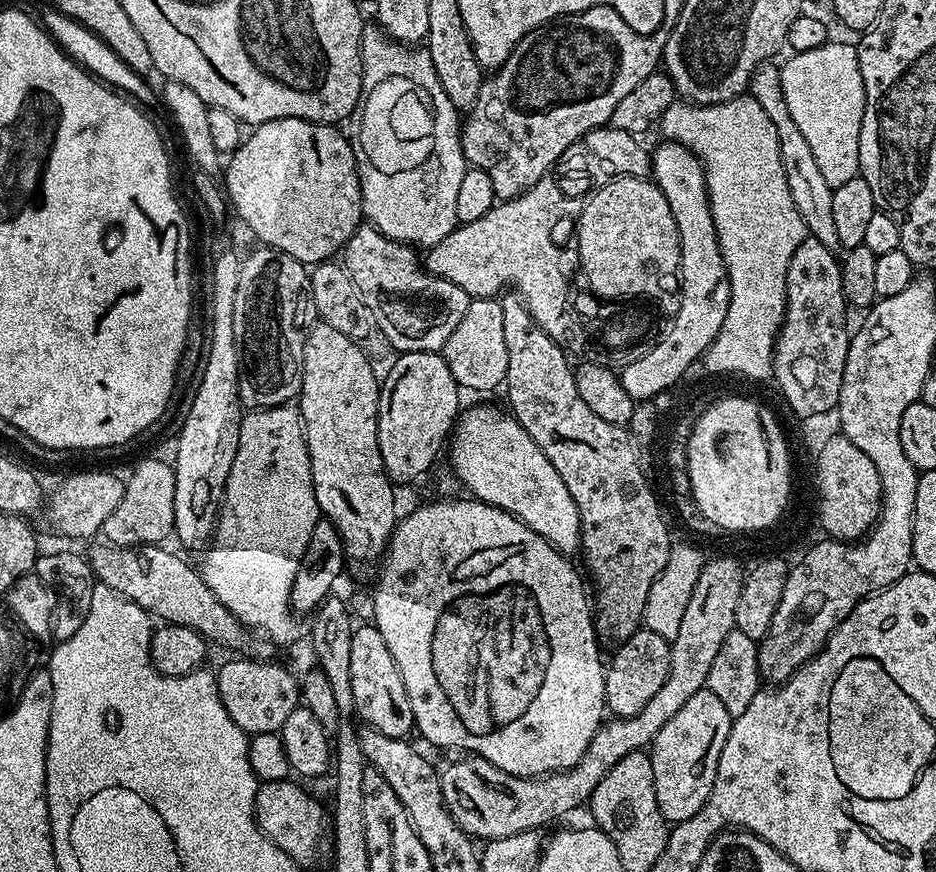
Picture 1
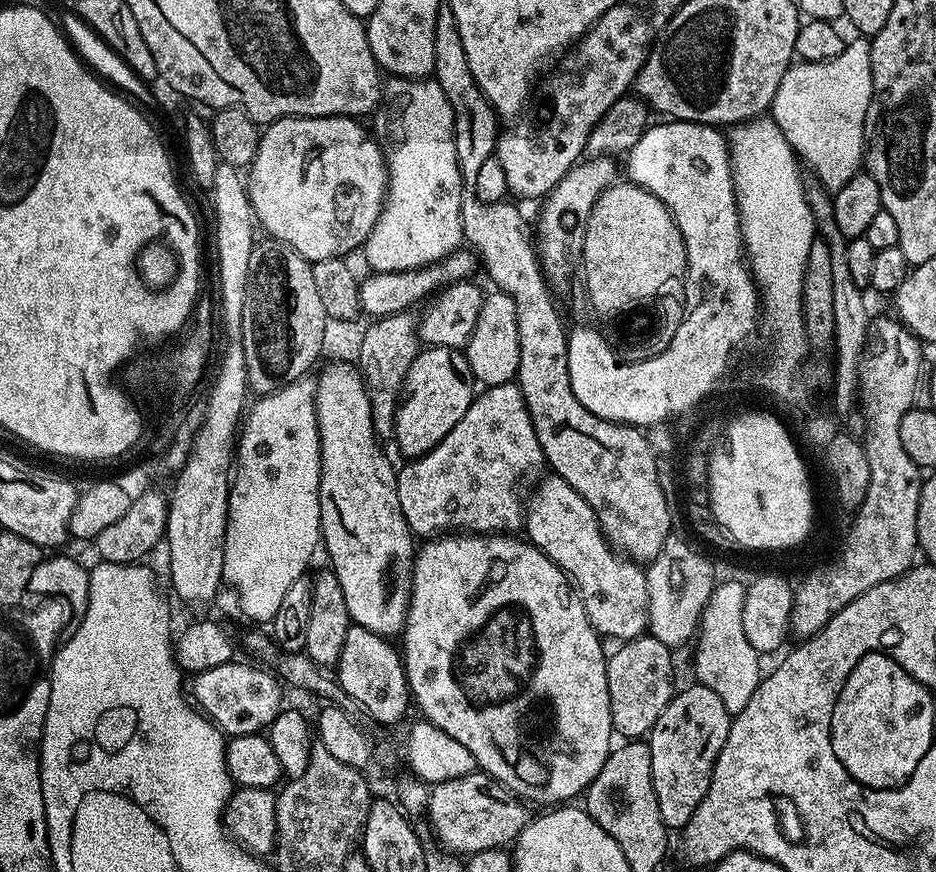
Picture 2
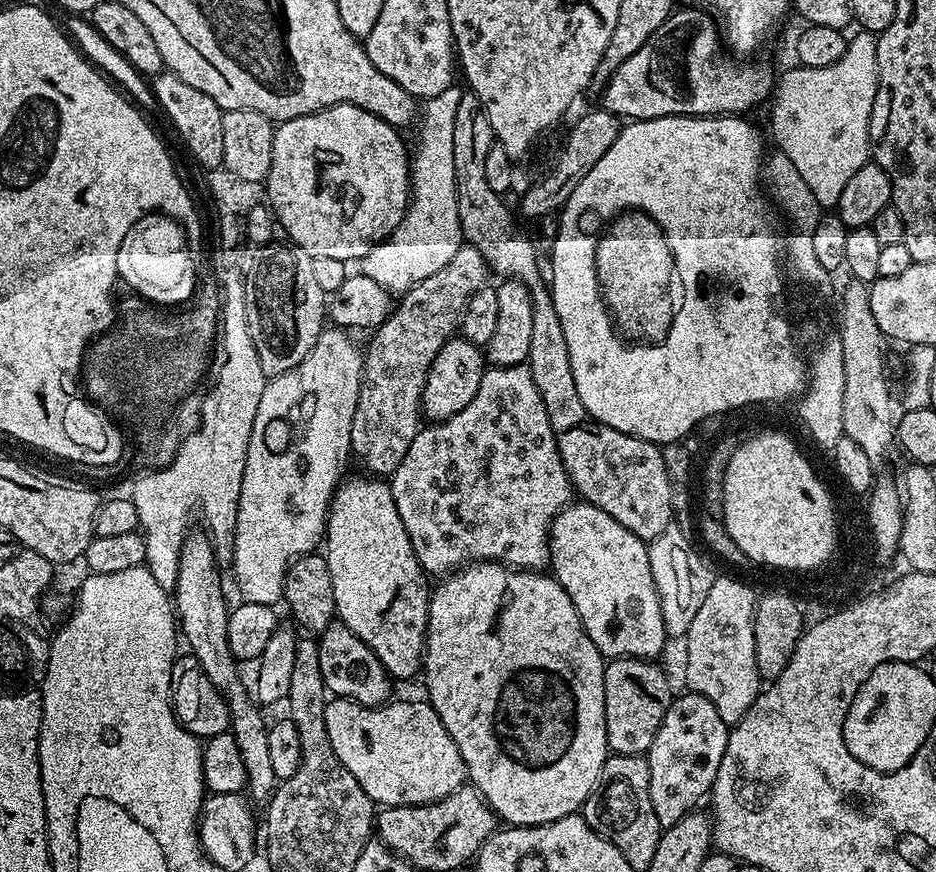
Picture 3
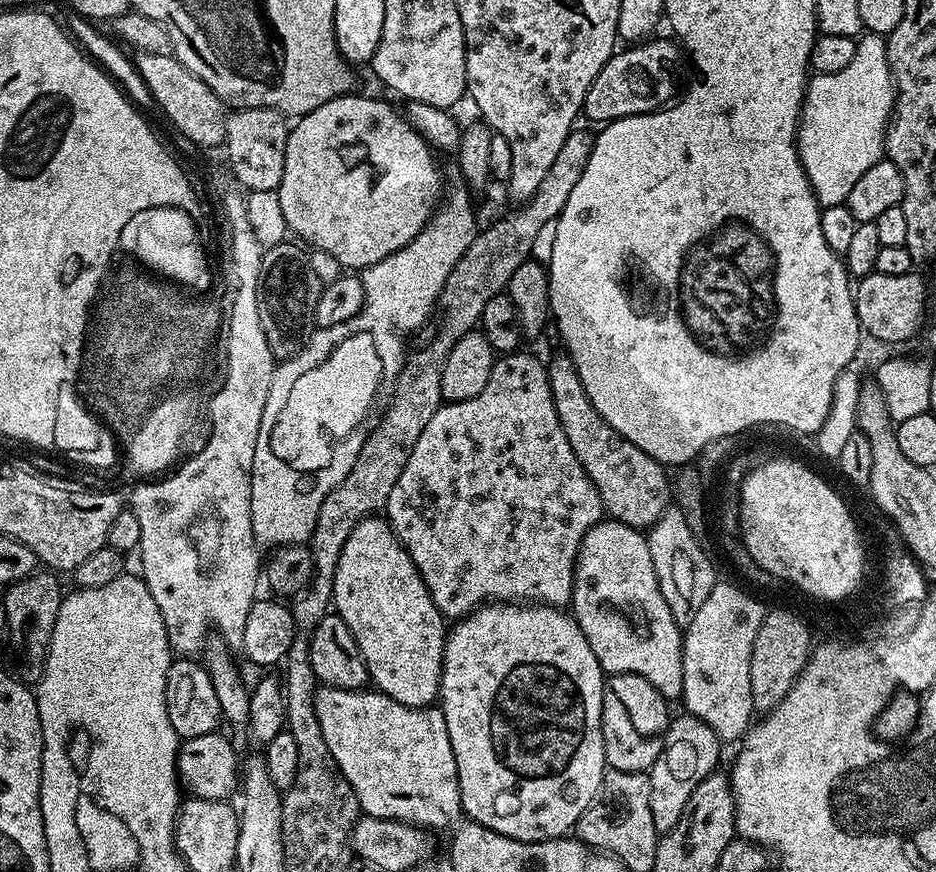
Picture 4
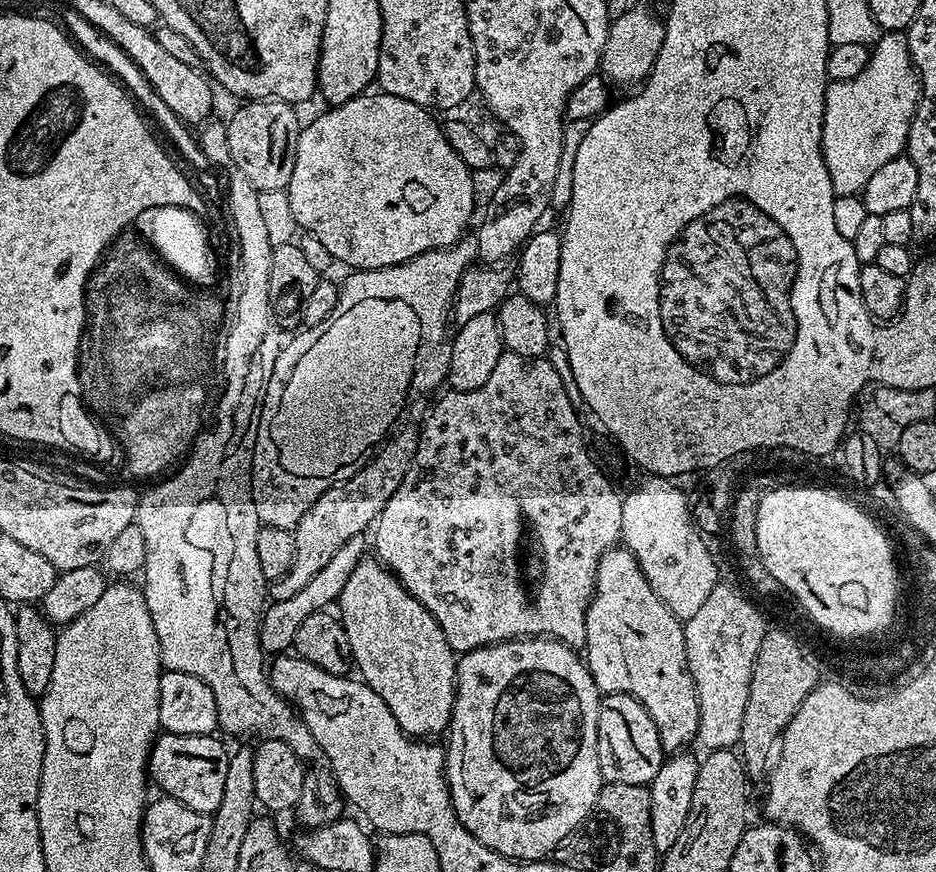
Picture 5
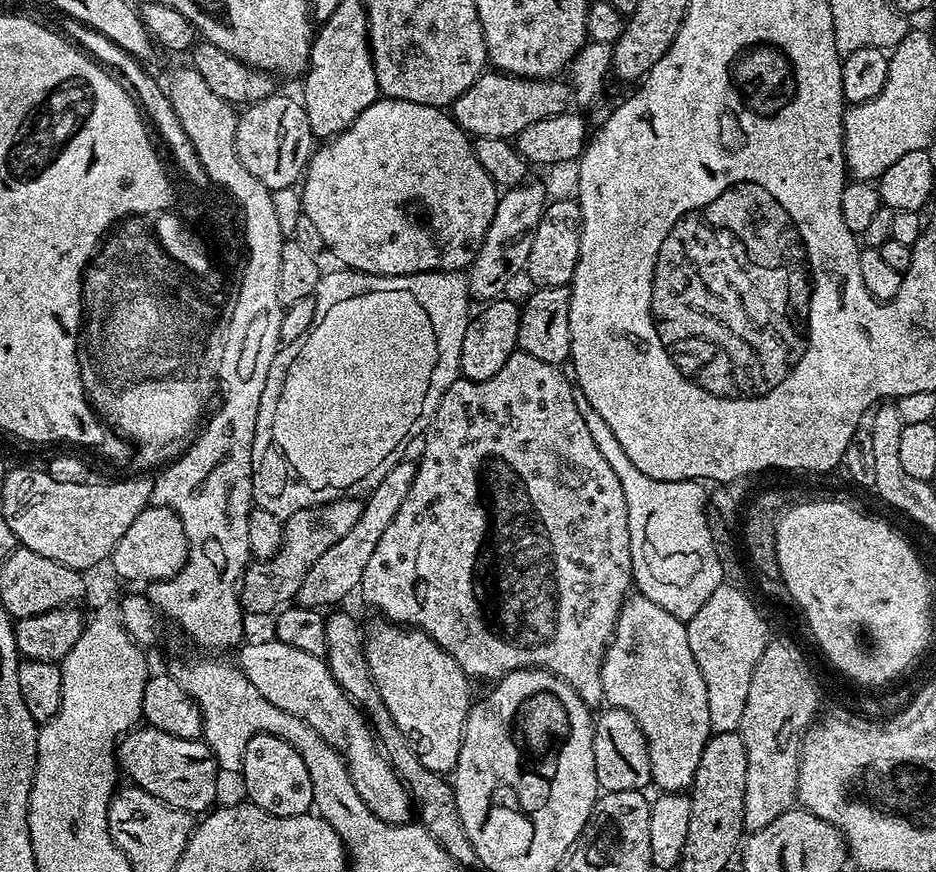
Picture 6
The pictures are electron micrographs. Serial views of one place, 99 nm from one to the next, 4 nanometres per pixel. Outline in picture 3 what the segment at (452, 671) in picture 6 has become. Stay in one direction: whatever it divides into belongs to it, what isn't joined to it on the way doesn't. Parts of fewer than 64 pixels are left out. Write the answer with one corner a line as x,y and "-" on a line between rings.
384,478
364,479
368,480
345,479
332,493
322,548
328,558
330,578
334,578
334,602
339,623
354,630
354,634
374,650
378,662
382,662
393,681
400,682
410,679
415,672
417,675
424,662
430,580
414,554
414,546
410,546
410,534
406,534
398,506
394,506
391,483

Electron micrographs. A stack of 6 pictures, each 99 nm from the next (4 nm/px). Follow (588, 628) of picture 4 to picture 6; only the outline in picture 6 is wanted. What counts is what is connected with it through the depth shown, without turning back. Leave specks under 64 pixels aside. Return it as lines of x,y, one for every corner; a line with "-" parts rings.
639,594
629,595
620,607
612,639
604,649
600,673
604,700
613,708
629,712
646,738
650,750
652,784
660,787
661,793
683,793
691,789
702,750
713,731
710,726
710,698
706,698
706,678
702,678
702,670
698,670
698,662
694,662
687,623
662,610
662,606
650,602
650,598

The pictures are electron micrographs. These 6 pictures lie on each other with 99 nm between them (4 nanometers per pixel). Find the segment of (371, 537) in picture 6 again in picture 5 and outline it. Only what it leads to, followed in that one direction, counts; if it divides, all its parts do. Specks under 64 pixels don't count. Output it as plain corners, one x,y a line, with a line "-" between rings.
355,536
350,538
350,542
345,542
337,552
334,558
330,558
330,562
326,562
326,566
322,570
318,570
318,574
314,574
314,578
306,586
302,586
302,590
298,594
294,594
294,598
286,598
285,600
272,600
271,603
263,609
260,618
260,647
268,654
284,654
292,648
294,642
294,634
298,634
298,626
302,626
303,620
310,618
310,614
315,612
323,612
329,606
335,605
342,594
342,586
346,586
347,579
354,571
354,566
358,566
358,562
364,559
366,549
364,549
364,536

